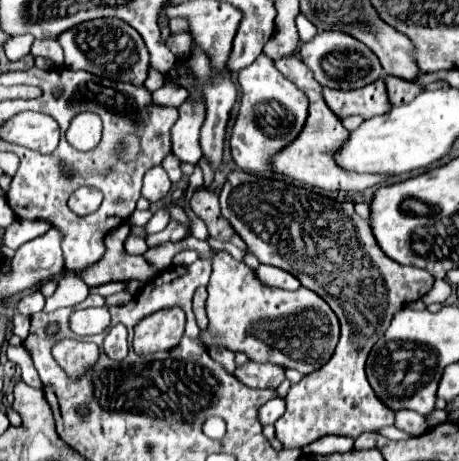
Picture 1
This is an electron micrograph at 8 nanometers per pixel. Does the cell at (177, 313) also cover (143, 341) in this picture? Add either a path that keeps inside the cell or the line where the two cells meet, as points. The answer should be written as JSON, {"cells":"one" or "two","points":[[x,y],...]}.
{"cells":"one","points":[[169,316],[155,341]]}

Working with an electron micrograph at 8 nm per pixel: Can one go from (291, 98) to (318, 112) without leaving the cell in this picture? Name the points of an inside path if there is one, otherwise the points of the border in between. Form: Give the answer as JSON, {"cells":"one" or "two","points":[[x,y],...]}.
{"cells":"two","points":[[278,153],[282,148],[289,146],[302,131],[308,117],[309,102],[308,97],[302,90],[278,72],[273,61]]}

